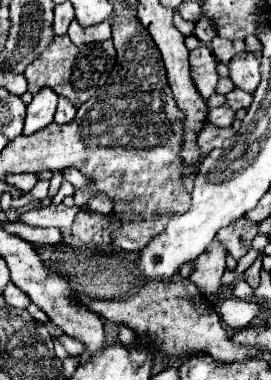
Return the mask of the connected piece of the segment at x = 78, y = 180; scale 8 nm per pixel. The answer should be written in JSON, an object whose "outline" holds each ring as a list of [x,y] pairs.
{"outline":[[[67,167],[67,169],[63,169],[63,177],[67,179],[67,181],[71,181],[75,187],[83,187],[83,185],[87,185],[89,183],[89,179],[87,177],[83,177],[77,169],[73,169],[73,167]]]}

